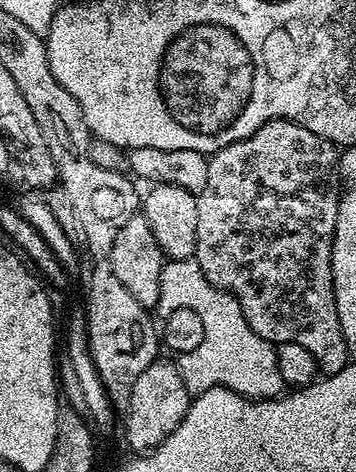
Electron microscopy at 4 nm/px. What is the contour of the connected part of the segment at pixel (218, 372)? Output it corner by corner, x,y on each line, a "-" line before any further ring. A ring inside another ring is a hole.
196,258
166,262
163,271
166,276
194,275
194,279
182,281
180,302
199,313
199,321
203,321
203,342
199,349
191,349
191,353
176,356
175,359
189,392
200,393
212,387
226,387
240,395
268,396
273,382
276,384
279,379
277,349
274,344
259,337
251,325
247,325
247,317
243,317
243,309
236,297
230,291
220,291
206,279
197,277
201,270

